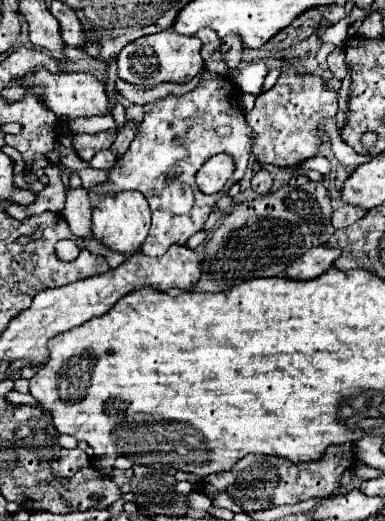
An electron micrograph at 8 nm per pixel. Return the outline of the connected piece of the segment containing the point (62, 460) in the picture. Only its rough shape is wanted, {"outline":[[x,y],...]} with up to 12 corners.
{"outline":[[61,448],[59,460],[49,462],[57,478],[71,478],[77,470],[93,466],[79,448]]}

